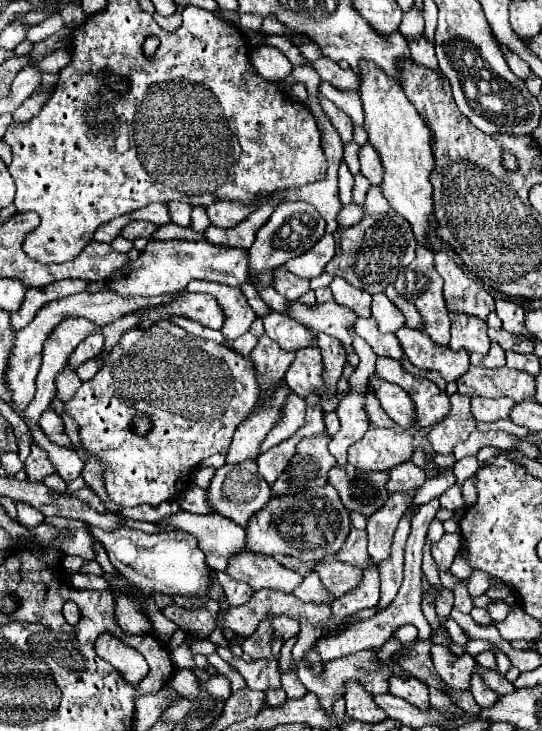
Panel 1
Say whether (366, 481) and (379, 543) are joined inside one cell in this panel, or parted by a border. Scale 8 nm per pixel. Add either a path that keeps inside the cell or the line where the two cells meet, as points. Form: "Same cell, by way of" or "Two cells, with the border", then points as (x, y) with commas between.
Two cells, with the border (367, 519), (384, 506), (389, 498), (389, 494)

